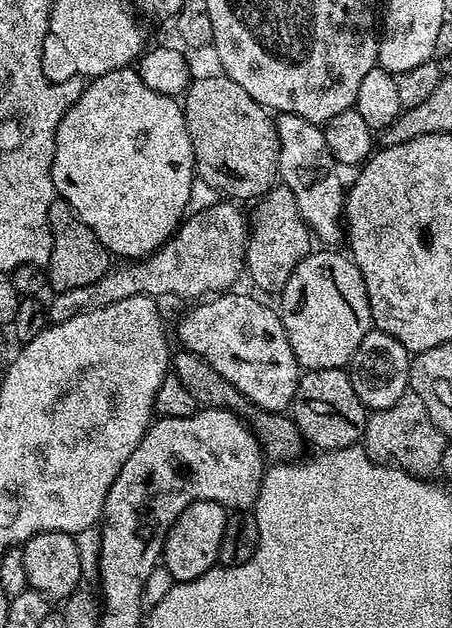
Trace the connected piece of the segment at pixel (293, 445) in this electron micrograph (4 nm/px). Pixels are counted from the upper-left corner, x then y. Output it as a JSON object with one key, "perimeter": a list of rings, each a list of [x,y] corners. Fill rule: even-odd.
{"perimeter":[[[185,348],[179,349],[179,351],[179,354],[177,351],[172,358],[173,377],[178,378],[180,384],[184,384],[184,388],[188,388],[188,392],[192,392],[192,396],[198,402],[199,407],[211,410],[230,410],[245,420],[251,432],[256,436],[258,443],[262,445],[263,455],[271,463],[297,462],[303,457],[304,439],[301,432],[298,431],[298,426],[294,423],[293,417],[282,412],[255,408],[238,389],[232,384],[228,384],[228,380],[224,380],[224,376],[220,376],[220,372],[216,372],[216,368],[212,368],[212,364],[208,364],[208,360],[196,356],[191,350]]]}

